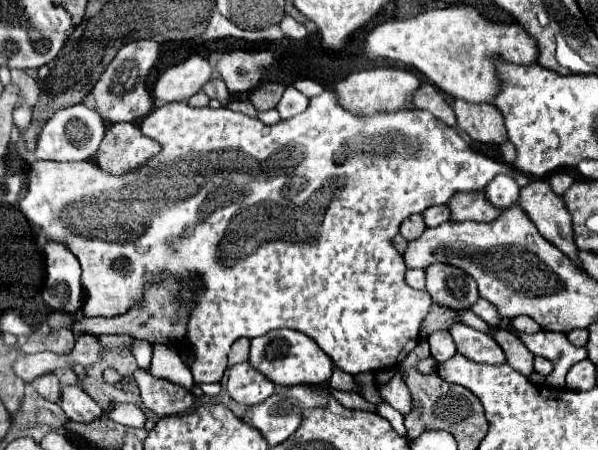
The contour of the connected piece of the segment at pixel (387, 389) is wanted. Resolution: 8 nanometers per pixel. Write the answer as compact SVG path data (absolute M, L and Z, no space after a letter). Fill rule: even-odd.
M401 368L395 370L395 376L379 388L381 398L387 401L393 408L398 410L403 416L411 410L411 396L408 387L403 382L403 372Z

